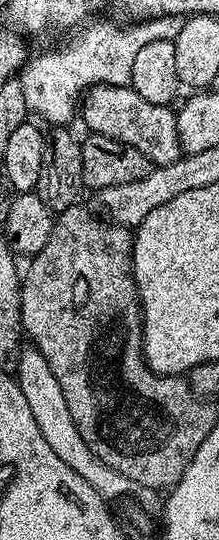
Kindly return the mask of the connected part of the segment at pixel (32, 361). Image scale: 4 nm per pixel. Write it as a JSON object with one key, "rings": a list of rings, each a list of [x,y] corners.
{"rings":[[[33,348],[21,351],[18,355],[16,381],[20,392],[24,392],[24,400],[28,400],[28,409],[32,411],[32,420],[36,420],[36,428],[40,428],[40,436],[44,436],[48,448],[52,448],[52,452],[56,452],[56,456],[60,456],[60,460],[64,460],[64,464],[68,464],[68,468],[72,468],[78,476],[88,480],[88,484],[92,484],[94,491],[106,503],[111,507],[116,505],[114,496],[126,492],[128,488],[132,494],[140,494],[136,480],[128,480],[128,476],[124,476],[120,472],[116,472],[116,468],[104,464],[104,460],[100,460],[100,456],[96,456],[96,452],[92,452],[92,448],[88,448],[88,444],[84,444],[84,436],[80,436],[80,428],[76,428],[76,420],[72,420],[72,412],[68,412],[68,403],[64,401],[64,392],[61,390],[56,376],[52,376],[52,368],[48,368],[48,360],[44,360],[40,351]]]}

